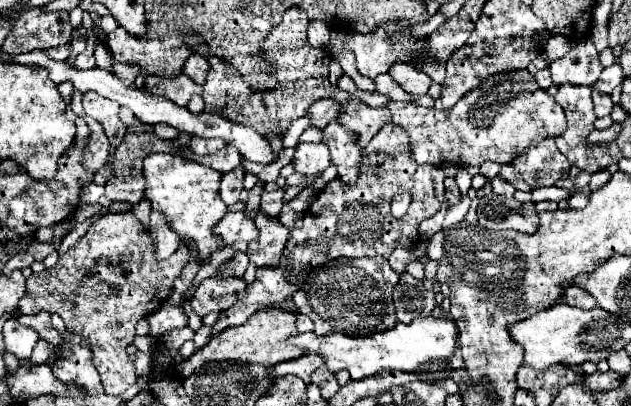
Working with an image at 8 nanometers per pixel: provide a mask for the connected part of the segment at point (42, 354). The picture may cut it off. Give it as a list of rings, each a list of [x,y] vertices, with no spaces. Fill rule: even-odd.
[[[39,340],[37,344],[35,344],[35,348],[33,348],[33,354],[31,354],[31,364],[41,364],[43,360],[47,360],[49,356],[51,356],[51,352],[53,352],[53,346],[49,344],[49,342],[45,342],[45,340]]]

